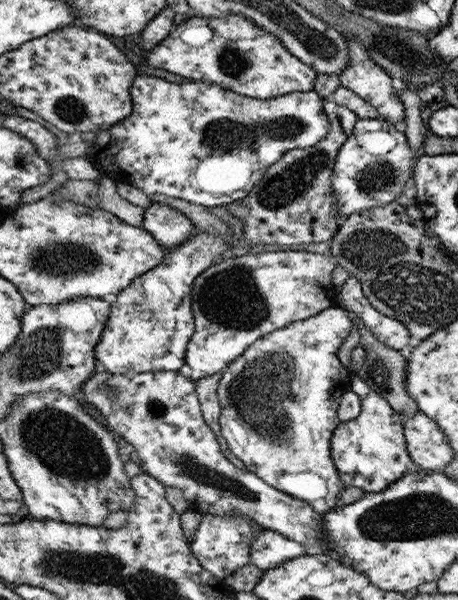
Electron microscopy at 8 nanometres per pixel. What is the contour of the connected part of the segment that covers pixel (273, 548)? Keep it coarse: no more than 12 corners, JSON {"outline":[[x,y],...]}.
{"outline":[[272,530],[254,537],[251,563],[263,571],[311,552]]}

